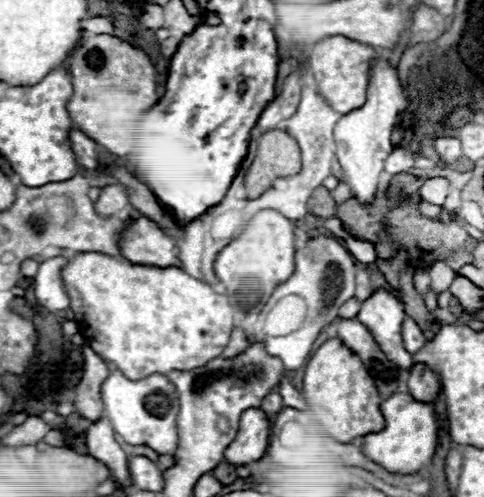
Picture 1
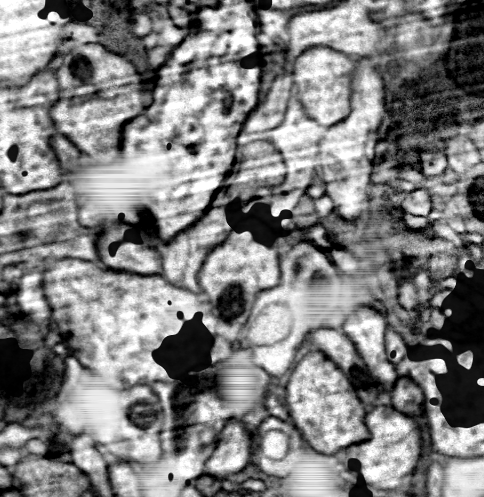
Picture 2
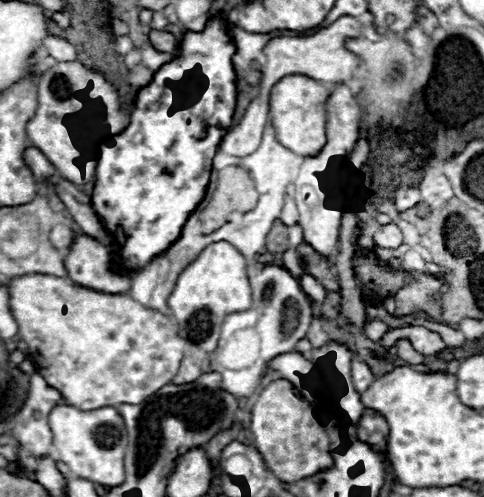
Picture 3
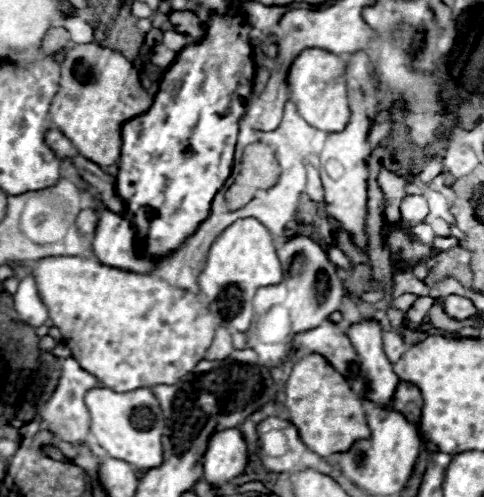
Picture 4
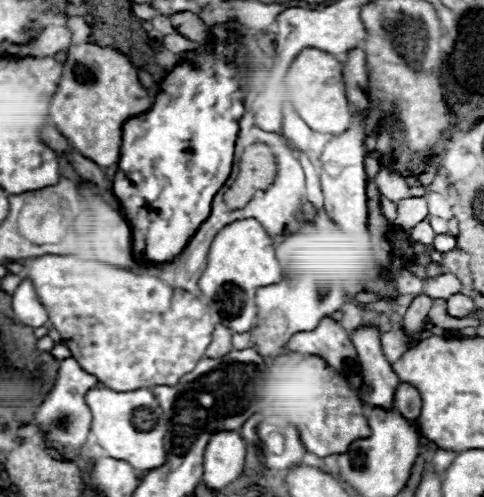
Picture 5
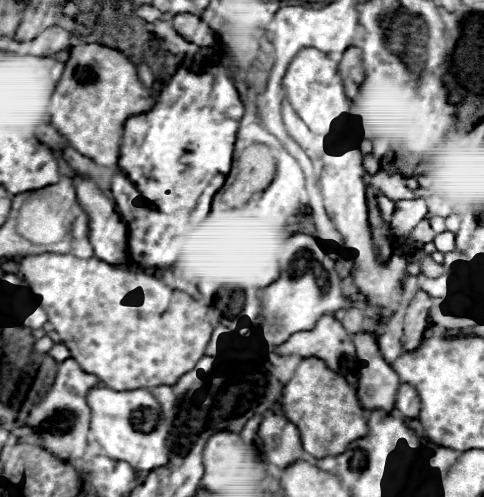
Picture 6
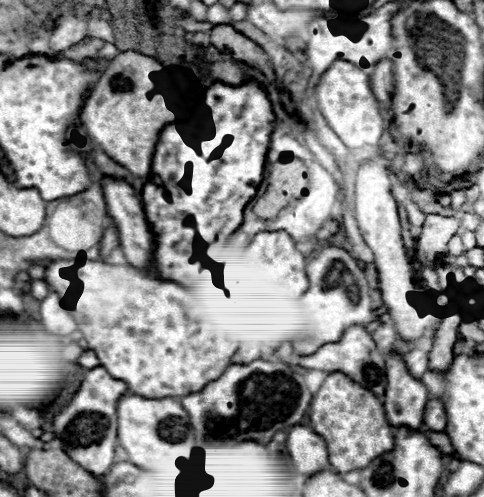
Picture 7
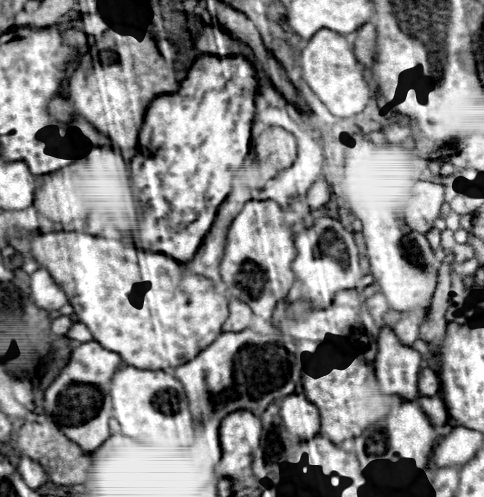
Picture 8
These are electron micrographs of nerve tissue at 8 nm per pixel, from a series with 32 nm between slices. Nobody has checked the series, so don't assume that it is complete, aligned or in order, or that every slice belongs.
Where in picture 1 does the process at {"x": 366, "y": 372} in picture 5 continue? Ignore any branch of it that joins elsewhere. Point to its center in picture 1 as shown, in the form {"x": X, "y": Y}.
{"x": 383, "y": 313}

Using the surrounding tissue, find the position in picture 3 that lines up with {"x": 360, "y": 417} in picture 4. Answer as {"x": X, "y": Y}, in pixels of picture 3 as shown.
{"x": 324, "y": 445}

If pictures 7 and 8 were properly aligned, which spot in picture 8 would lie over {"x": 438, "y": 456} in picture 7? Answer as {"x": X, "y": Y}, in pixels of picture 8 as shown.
{"x": 431, "y": 422}

